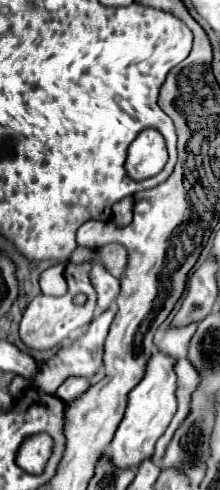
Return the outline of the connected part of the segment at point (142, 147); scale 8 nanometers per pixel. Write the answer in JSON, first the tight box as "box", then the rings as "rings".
{"box":[128,129,168,179],"rings":[[[144,129],[128,147],[128,173],[134,179],[152,177],[164,167],[166,159],[168,155],[162,135],[156,129]]]}

